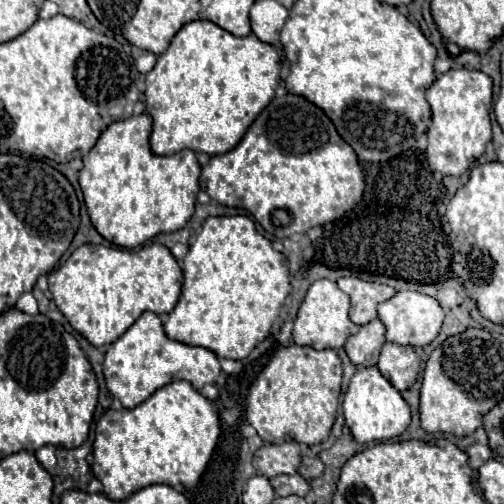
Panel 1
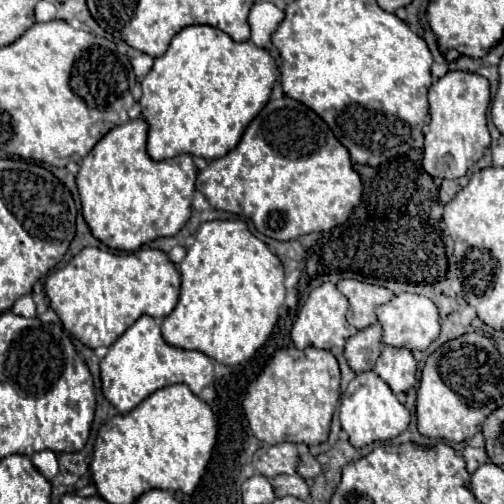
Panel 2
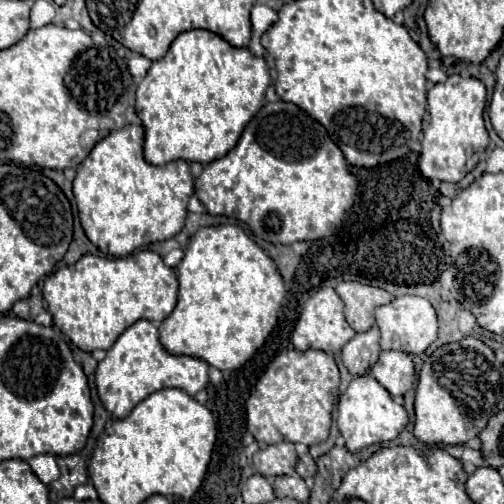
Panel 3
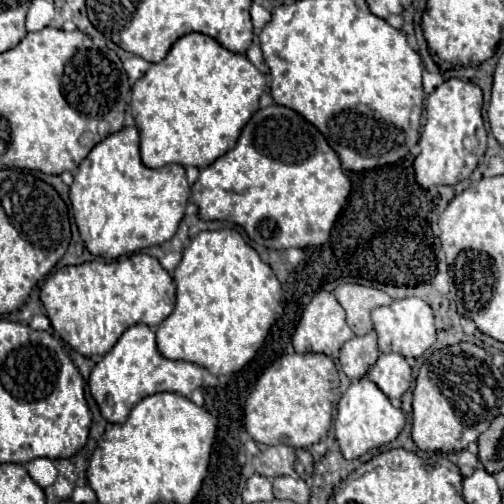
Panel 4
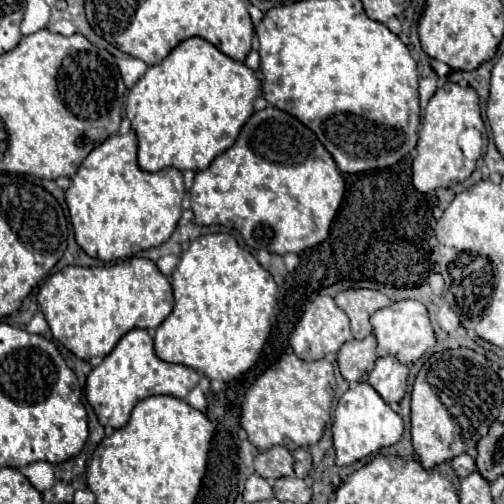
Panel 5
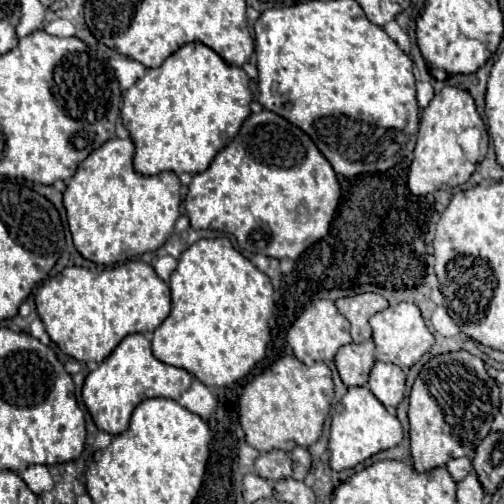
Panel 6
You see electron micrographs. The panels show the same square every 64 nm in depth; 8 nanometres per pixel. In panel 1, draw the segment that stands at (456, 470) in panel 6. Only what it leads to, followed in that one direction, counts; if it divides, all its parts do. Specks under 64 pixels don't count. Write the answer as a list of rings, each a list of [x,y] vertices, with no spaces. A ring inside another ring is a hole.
[[[472,444],[468,450],[466,450],[468,458],[470,458],[470,468],[480,468],[486,460],[494,458],[494,452],[492,448],[488,448],[486,444]]]

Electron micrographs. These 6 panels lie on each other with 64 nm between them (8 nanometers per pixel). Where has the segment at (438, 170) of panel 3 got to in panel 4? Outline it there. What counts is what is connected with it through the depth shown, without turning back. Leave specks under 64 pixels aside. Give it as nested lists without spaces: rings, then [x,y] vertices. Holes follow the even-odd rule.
[[[450,78],[442,82],[428,96],[426,112],[428,112],[426,126],[422,128],[420,142],[418,142],[420,154],[414,160],[416,180],[422,188],[440,186],[440,184],[454,186],[474,172],[478,158],[484,154],[484,148],[486,148],[486,130],[482,122],[482,90],[480,86],[468,80]],[[470,134],[474,134],[478,140],[478,148],[474,152],[468,152],[462,144],[464,138]]]

